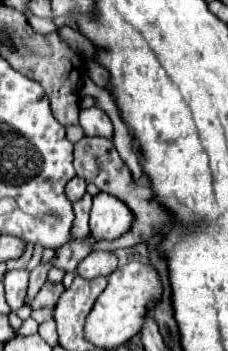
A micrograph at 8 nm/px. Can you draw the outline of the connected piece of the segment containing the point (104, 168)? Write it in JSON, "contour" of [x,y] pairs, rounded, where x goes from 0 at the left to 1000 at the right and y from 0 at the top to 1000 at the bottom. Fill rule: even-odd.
{"contour":[[[368,387],[368,393],[325,416],[325,479],[333,479],[333,501],[368,507],[377,519],[421,524],[421,530],[439,536],[439,547],[465,547],[465,553],[491,553],[491,558],[544,570],[544,575],[570,587],[570,598],[596,604],[596,615],[605,615],[596,638],[579,638],[579,650],[570,650],[544,672],[526,672],[518,684],[434,687],[412,698],[412,715],[500,715],[509,707],[570,707],[570,701],[588,701],[588,695],[605,695],[605,689],[640,689],[675,661],[693,661],[693,655],[746,627],[737,610],[711,598],[711,587],[684,581],[684,575],[667,575],[667,547],[658,547],[658,536],[649,536],[640,524],[623,524],[623,519],[614,519],[614,524],[588,524],[588,513],[579,513],[579,501],[570,501],[570,484],[561,484],[553,467],[526,456],[526,444],[518,444],[491,399],[447,399],[447,393],[430,393],[430,387],[412,387],[412,393],[377,393],[377,387]]]}

